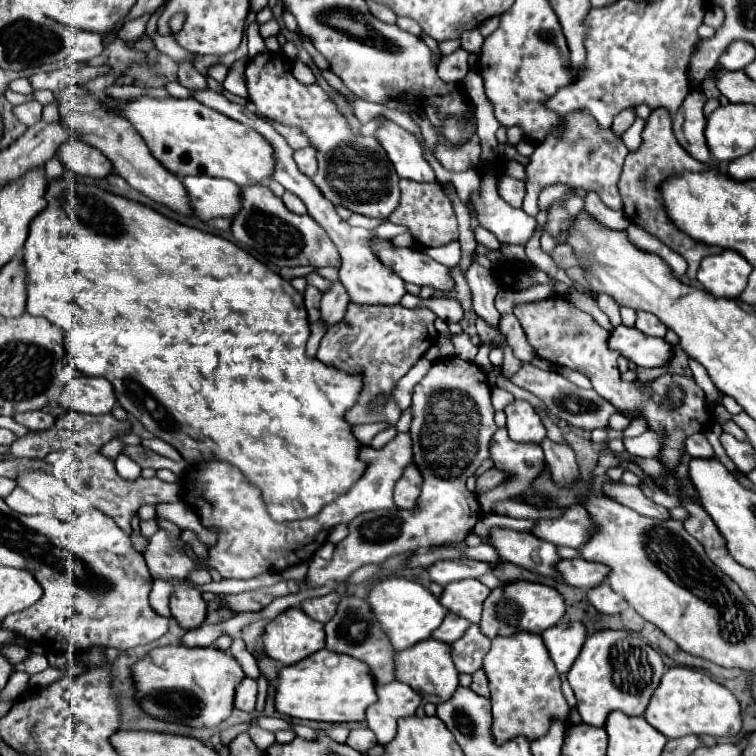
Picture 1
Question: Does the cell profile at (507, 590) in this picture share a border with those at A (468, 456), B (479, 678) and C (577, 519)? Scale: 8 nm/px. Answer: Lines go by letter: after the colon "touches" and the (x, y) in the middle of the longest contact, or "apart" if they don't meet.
A: apart
B: apart
C: apart

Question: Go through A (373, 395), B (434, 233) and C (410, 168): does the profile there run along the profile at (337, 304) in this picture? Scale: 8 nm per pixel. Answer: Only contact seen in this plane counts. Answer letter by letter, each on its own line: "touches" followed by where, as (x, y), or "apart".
A: touches (342, 318)
B: apart
C: apart

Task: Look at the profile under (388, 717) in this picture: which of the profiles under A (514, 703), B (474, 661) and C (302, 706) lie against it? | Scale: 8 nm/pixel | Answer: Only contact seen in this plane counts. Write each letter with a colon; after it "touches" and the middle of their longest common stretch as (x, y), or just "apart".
A: apart
B: apart
C: touches (370, 704)

